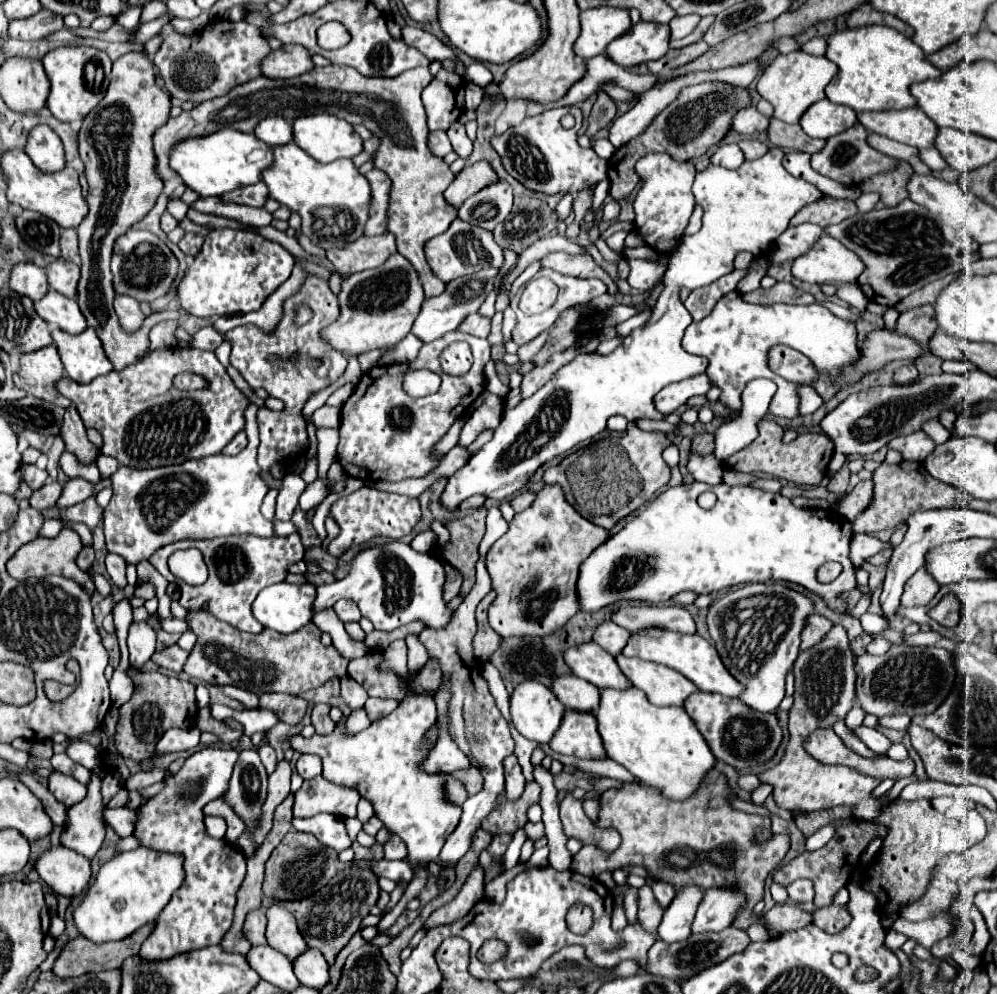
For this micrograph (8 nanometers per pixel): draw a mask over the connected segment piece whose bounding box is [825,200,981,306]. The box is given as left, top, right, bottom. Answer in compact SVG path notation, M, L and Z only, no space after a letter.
M903 200L893 208L855 214L841 224L827 226L825 234L841 240L841 244L845 244L861 258L865 270L857 278L857 284L861 286L867 300L885 306L895 306L925 284L941 280L947 274L961 272L965 268L965 254L969 268L981 258L979 244L971 236L967 236L963 244L955 244L955 238L949 238L951 230L945 228L941 216L929 212L927 208L921 208L913 200Z

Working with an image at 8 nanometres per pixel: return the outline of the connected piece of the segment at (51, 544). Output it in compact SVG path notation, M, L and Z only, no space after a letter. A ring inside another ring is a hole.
M63 528L57 538L37 538L29 544L23 544L15 552L15 556L9 560L7 572L9 572L9 576L13 576L17 580L25 580L31 576L49 576L49 574L67 576L71 580L77 580L85 588L85 592L89 592L89 596L93 596L93 592L95 592L93 580L87 576L87 572L81 572L81 568L77 568L77 562L75 562L81 548L83 548L81 536L77 532L73 532L71 528Z

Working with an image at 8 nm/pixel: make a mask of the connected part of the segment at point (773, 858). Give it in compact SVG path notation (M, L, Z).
M715 768L705 774L697 796L689 796L689 800L665 800L661 792L653 792L653 788L637 784L625 784L621 790L607 790L601 796L601 812L595 824L617 830L621 846L613 852L601 852L597 846L583 846L573 856L571 872L595 878L605 870L639 864L645 866L651 876L671 882L675 888L685 882L703 890L739 884L747 894L747 906L733 926L747 930L753 922L761 922L755 918L753 906L763 898L767 874L781 864L787 854L789 838L769 838L763 844L755 842L755 830L759 826L771 826L769 818L731 808L725 800L729 794L733 794L733 790L729 788L727 778Z

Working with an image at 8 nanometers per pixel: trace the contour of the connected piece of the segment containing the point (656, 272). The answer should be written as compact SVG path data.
M661 254L659 262L649 262L649 260L627 260L629 262L629 276L627 282L631 288L645 292L651 290L655 284L659 284L661 276L665 274L669 256Z

